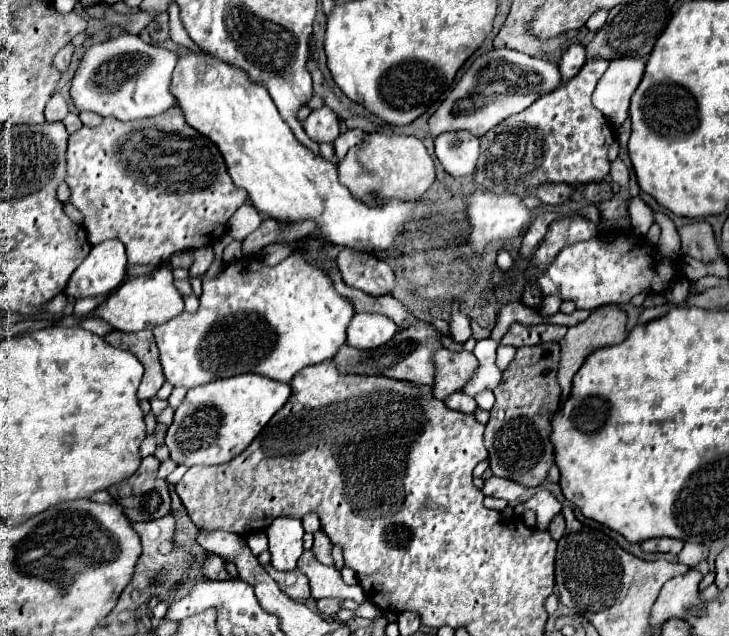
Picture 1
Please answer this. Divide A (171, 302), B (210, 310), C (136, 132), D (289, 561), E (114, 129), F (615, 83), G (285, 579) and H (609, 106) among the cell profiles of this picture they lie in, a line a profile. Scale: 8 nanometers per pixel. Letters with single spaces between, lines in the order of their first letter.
A
B
C E
D
F H
G

